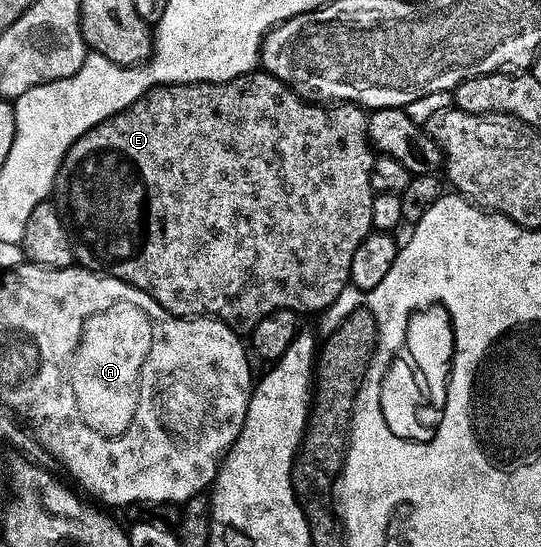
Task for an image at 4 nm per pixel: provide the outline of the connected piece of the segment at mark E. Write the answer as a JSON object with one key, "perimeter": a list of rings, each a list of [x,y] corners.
{"perimeter":[[[255,70],[248,76],[242,76],[238,80],[230,80],[226,84],[173,84],[167,88],[153,88],[151,92],[138,100],[131,108],[124,110],[118,116],[114,116],[108,122],[96,126],[85,136],[80,138],[72,146],[72,150],[64,158],[62,168],[58,171],[58,177],[54,183],[52,193],[53,203],[59,212],[62,213],[62,219],[72,229],[74,236],[86,236],[86,248],[82,248],[82,259],[78,261],[81,267],[87,268],[89,272],[100,272],[103,276],[111,276],[117,280],[123,280],[125,284],[130,284],[141,292],[147,292],[153,300],[163,308],[169,316],[186,318],[188,320],[197,320],[199,318],[209,318],[220,320],[239,334],[253,333],[254,327],[264,318],[268,318],[273,312],[287,311],[305,314],[305,312],[316,312],[322,314],[331,308],[346,288],[351,287],[350,275],[352,274],[352,258],[356,258],[356,250],[360,250],[362,243],[374,232],[374,223],[372,222],[372,206],[376,193],[372,190],[372,166],[376,159],[376,153],[370,147],[370,135],[368,134],[368,122],[370,121],[367,109],[358,107],[357,104],[339,104],[337,106],[323,106],[312,104],[308,100],[301,100],[294,89],[289,84],[280,82],[275,76],[269,76],[265,70]]]}

